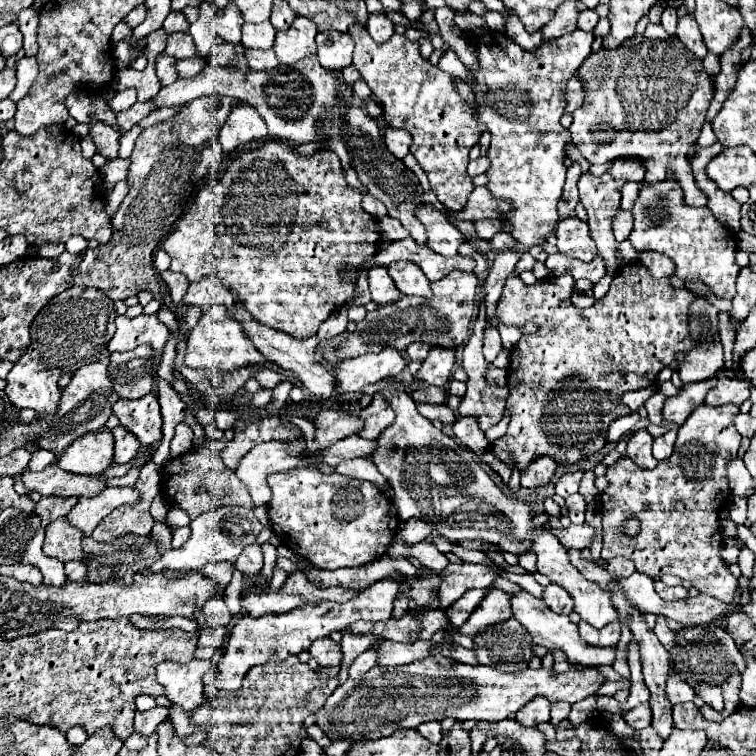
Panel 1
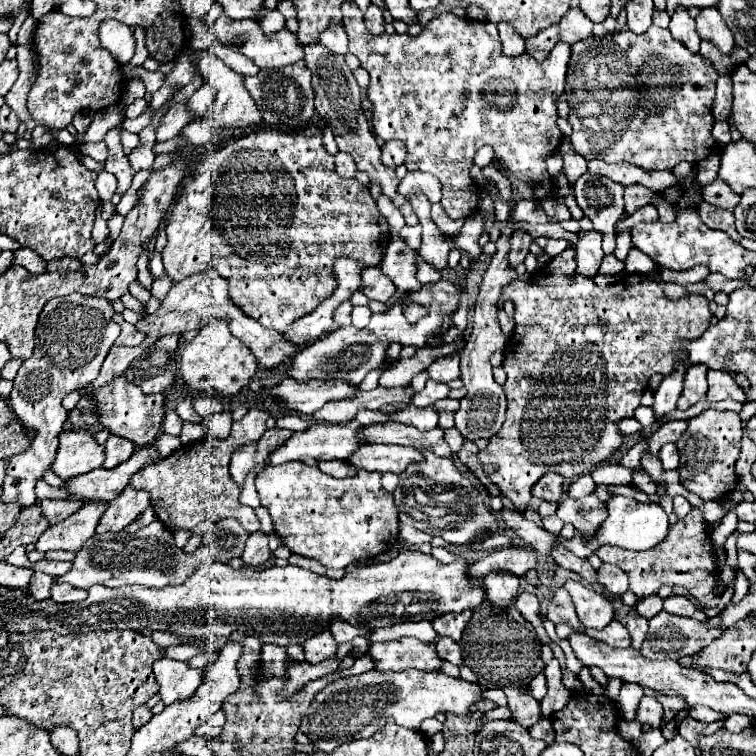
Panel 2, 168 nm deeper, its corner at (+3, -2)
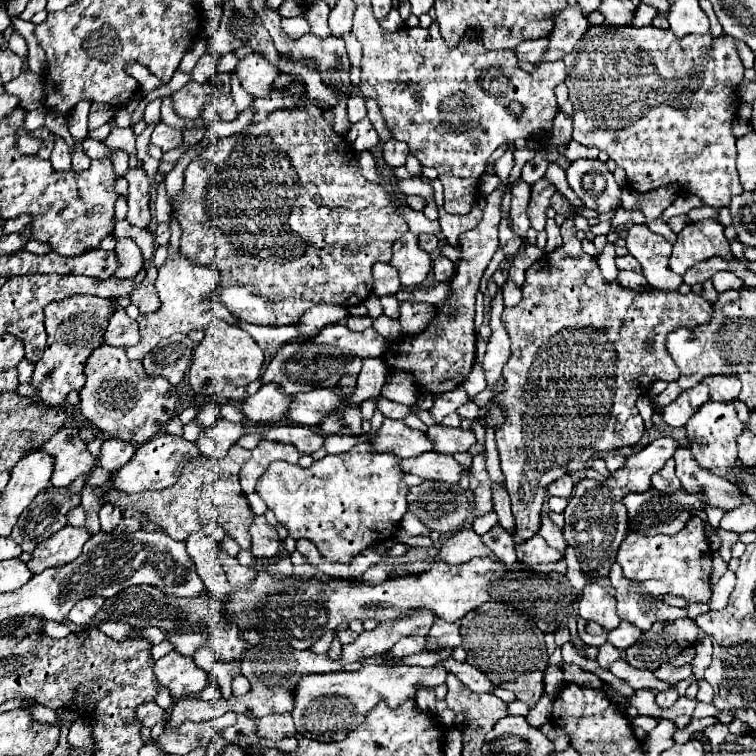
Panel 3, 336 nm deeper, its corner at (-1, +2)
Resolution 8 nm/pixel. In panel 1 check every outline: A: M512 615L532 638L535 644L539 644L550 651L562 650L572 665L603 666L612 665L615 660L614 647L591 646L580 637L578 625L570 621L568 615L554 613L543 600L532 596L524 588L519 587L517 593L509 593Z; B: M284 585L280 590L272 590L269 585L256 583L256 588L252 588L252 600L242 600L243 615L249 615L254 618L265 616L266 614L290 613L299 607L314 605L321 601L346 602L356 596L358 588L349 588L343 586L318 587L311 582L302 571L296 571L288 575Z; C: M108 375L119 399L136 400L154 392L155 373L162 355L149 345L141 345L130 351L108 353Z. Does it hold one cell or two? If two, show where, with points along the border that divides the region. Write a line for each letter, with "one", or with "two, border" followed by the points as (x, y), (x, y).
A: one
B: one
C: one

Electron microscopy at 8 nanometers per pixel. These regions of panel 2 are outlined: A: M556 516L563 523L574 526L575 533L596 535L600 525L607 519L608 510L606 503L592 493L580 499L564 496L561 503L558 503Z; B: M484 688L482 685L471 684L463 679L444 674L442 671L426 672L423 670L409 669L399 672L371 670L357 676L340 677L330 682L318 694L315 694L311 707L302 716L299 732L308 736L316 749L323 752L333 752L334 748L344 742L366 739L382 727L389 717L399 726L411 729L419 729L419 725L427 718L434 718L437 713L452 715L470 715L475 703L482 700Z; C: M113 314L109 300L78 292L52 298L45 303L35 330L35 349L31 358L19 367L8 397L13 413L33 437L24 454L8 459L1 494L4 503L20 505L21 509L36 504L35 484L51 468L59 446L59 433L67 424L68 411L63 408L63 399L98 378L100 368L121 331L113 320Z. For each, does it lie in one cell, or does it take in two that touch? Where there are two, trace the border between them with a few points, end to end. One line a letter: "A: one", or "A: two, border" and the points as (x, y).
A: one
B: one
C: one

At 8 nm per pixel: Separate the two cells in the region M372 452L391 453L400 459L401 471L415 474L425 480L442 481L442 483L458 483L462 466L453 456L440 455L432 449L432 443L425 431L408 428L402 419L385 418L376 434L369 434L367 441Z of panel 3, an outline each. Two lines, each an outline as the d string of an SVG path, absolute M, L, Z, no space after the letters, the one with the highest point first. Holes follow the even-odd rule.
M385 418L377 433L367 436L366 443L372 452L391 453L399 459L412 458L433 450L425 431L408 428L402 419Z
M432 450L412 458L400 459L399 466L403 473L415 474L425 480L458 483L462 466L457 462L453 456L440 455Z

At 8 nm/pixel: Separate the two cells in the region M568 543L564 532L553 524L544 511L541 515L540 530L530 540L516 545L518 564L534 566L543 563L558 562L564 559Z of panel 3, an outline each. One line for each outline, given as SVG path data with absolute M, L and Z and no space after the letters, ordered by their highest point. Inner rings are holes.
M546 511L541 515L540 530L538 530L538 533L551 548L555 548L558 552L565 553L568 543L566 542L564 532L549 520Z
M539 533L530 540L525 540L516 545L516 557L518 564L534 566L543 563L558 562L564 559L564 553L551 548Z

